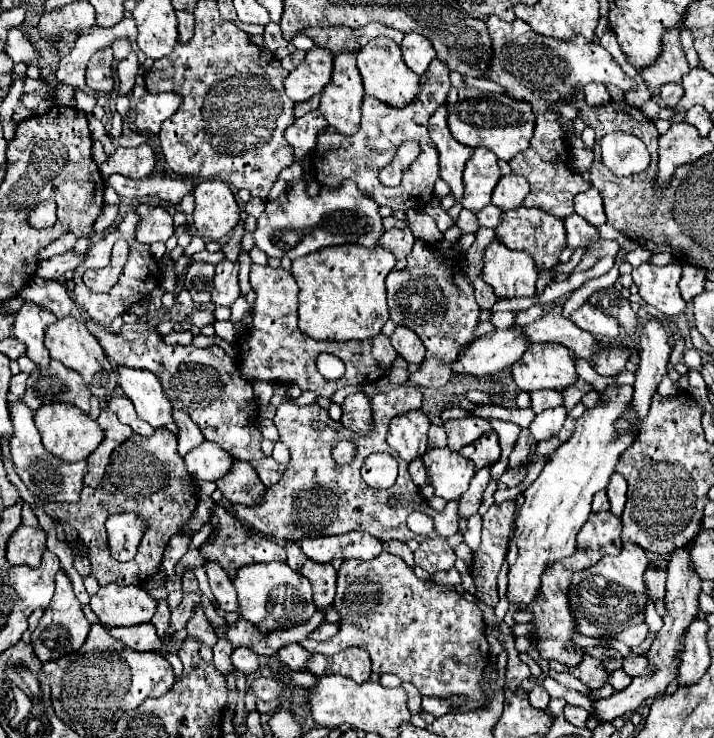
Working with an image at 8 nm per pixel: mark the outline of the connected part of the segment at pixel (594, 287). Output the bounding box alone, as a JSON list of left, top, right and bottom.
[563,261,620,318]

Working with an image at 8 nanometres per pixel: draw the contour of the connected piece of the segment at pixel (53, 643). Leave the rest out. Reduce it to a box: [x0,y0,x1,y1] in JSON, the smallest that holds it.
[32,569,90,663]

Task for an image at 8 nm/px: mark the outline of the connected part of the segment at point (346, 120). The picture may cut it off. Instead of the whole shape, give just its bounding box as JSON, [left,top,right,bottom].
[320,53,362,135]

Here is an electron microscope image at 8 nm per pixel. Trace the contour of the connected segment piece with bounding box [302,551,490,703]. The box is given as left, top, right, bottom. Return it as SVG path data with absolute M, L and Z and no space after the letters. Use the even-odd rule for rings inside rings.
M384 551L370 561L346 559L342 563L336 581L334 609L340 613L338 633L324 643L304 639L302 647L306 647L310 653L336 655L352 645L364 647L372 657L374 673L394 673L402 681L412 683L420 691L420 695L434 695L438 699L466 695L476 703L488 703L482 691L484 671L490 661L488 641L484 633L484 613L482 609L478 609L476 603L466 601L454 587L418 579L414 575L414 569L408 567L400 557Z

